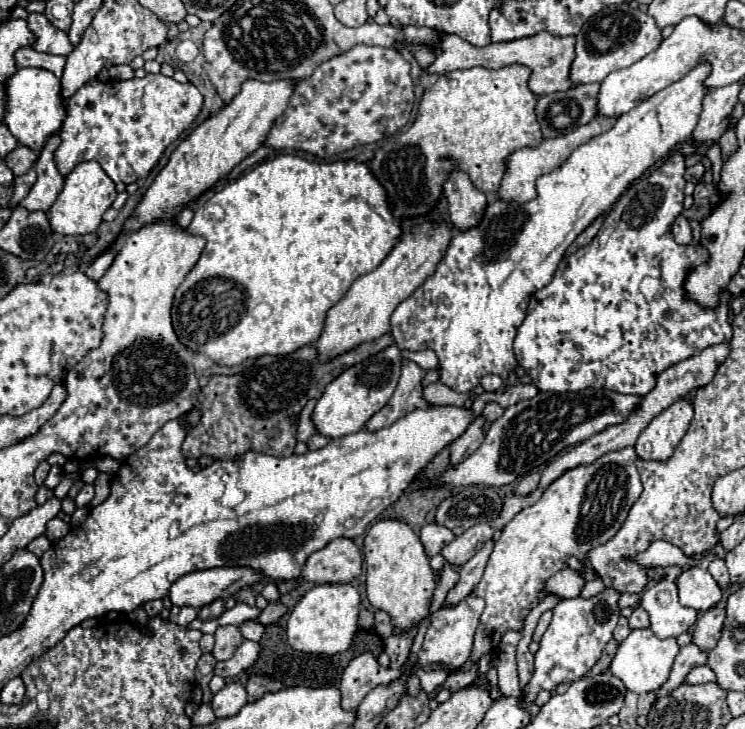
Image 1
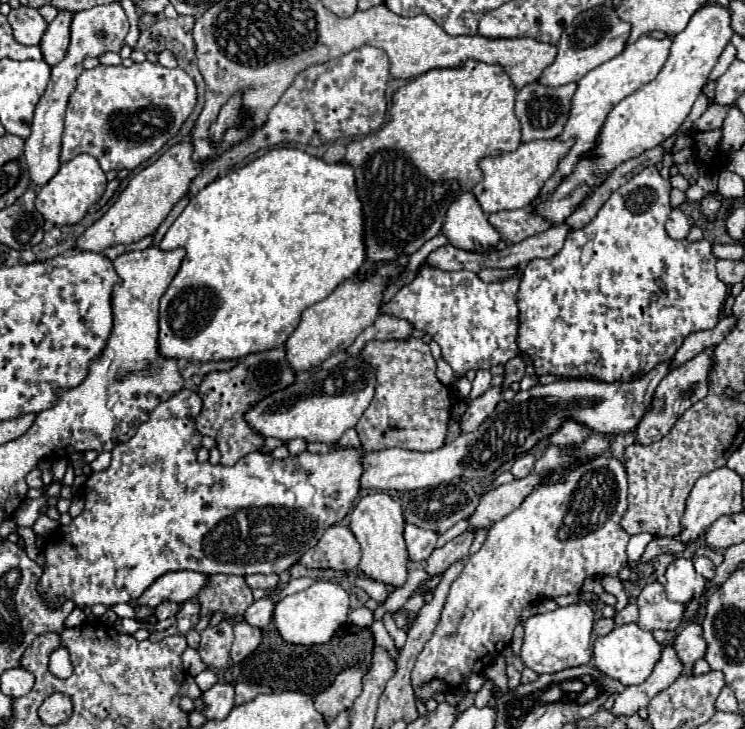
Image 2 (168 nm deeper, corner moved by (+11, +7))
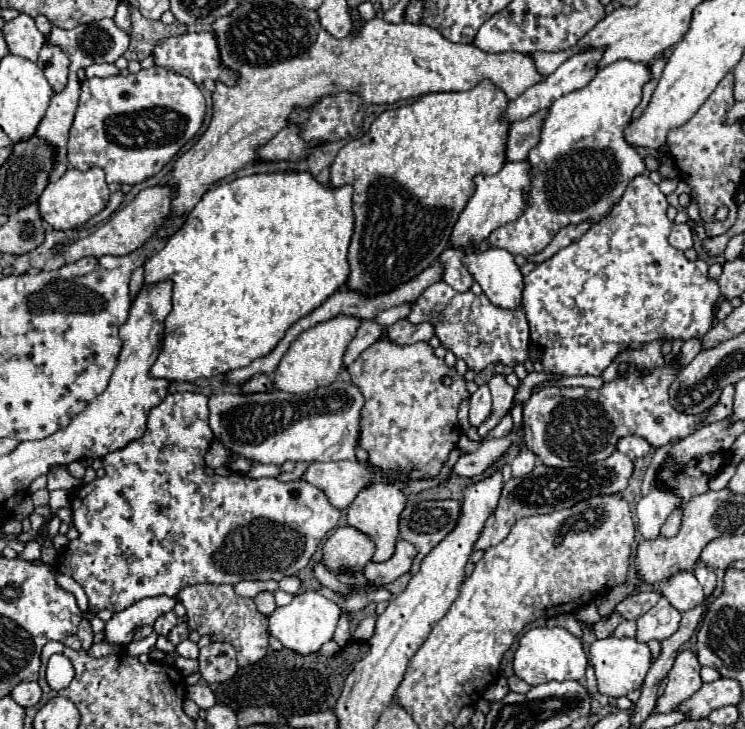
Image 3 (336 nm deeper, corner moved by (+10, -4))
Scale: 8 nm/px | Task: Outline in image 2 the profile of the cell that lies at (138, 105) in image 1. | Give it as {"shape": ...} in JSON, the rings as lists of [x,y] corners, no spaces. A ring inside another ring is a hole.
{"shape":[[[148,60],[142,62],[142,64],[132,64],[130,68],[124,68],[124,66],[96,66],[92,70],[82,70],[82,74],[78,76],[78,82],[76,82],[76,90],[72,92],[70,100],[68,100],[68,108],[66,108],[66,118],[64,118],[64,136],[62,136],[62,152],[60,152],[60,162],[68,162],[72,160],[76,154],[92,154],[98,162],[100,162],[100,168],[104,172],[108,170],[134,170],[136,166],[140,166],[144,160],[148,160],[152,154],[156,154],[170,138],[176,136],[176,132],[180,130],[180,126],[184,124],[184,120],[190,116],[190,112],[194,110],[196,106],[196,86],[194,86],[194,80],[182,70],[182,68],[164,68],[160,64],[150,64]]]}

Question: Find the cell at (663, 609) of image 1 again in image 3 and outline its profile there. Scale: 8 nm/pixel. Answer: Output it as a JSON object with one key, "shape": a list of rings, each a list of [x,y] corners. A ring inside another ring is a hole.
{"shape":[[[661,597],[661,601],[653,609],[649,609],[645,615],[637,619],[635,639],[639,643],[647,643],[651,639],[657,641],[669,639],[679,629],[679,621],[681,621],[681,613],[665,597]]]}

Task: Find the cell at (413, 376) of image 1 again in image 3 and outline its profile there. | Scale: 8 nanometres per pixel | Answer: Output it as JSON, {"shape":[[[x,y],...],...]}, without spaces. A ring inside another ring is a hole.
{"shape":[[[381,335],[367,347],[347,371],[353,385],[359,387],[365,397],[359,447],[369,453],[369,461],[405,479],[435,477],[461,437],[457,407],[469,397],[465,377],[459,375],[455,367],[447,367],[429,343],[397,345],[387,339],[387,335]],[[445,375],[453,377],[451,387],[443,385]]]}

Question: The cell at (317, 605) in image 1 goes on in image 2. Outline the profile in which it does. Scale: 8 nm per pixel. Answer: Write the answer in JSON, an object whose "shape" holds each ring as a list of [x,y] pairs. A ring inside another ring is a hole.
{"shape":[[[318,580],[310,588],[282,598],[274,608],[274,624],[290,644],[326,644],[348,618],[350,594],[336,582]]]}

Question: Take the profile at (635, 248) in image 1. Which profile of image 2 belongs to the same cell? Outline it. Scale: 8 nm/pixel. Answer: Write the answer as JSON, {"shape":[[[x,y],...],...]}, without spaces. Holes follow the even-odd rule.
{"shape":[[[656,166],[644,168],[640,174],[636,174],[632,180],[628,180],[624,186],[620,186],[608,202],[600,208],[596,218],[580,228],[572,230],[564,242],[564,248],[546,260],[532,260],[524,266],[522,270],[522,280],[520,280],[520,290],[518,290],[518,308],[520,308],[520,328],[518,328],[518,350],[526,354],[536,370],[536,376],[570,376],[570,378],[596,378],[602,382],[630,382],[634,376],[644,376],[648,374],[656,364],[668,362],[676,348],[680,348],[682,340],[698,330],[708,330],[714,328],[720,320],[720,308],[726,300],[726,284],[718,280],[716,276],[716,256],[712,254],[712,244],[708,240],[698,240],[698,242],[688,242],[688,240],[672,240],[666,230],[664,222],[672,212],[670,206],[670,180],[662,178]]]}

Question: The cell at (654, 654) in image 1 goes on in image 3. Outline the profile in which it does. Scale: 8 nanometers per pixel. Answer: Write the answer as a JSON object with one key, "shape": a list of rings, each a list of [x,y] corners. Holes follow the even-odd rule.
{"shape":[[[611,635],[611,637],[597,639],[591,643],[589,661],[595,667],[595,679],[597,679],[599,693],[609,695],[609,697],[621,697],[641,687],[651,667],[651,651],[645,643],[637,643],[635,639],[617,639]]]}

